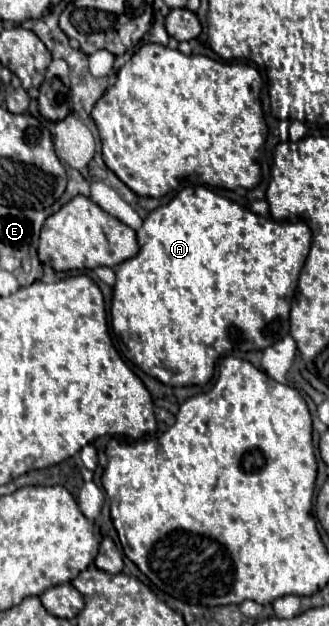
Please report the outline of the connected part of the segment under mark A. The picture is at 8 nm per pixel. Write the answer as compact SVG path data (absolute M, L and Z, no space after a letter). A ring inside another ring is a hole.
M194 186L194 188L184 188L172 202L150 212L150 216L144 220L142 228L136 234L138 234L140 252L134 258L130 258L114 268L116 284L114 284L110 316L112 316L112 330L122 342L122 354L134 366L138 366L142 372L146 372L148 376L152 376L168 386L204 386L212 378L216 360L220 356L236 352L236 358L244 358L248 352L268 348L268 346L276 344L280 338L288 336L288 332L290 332L290 304L296 294L300 270L306 262L310 244L312 244L312 232L304 222L292 224L292 222L278 222L272 218L264 218L264 216L250 212L248 208L242 208L240 204L236 204L224 196L218 196L216 192L212 192L204 186Z

